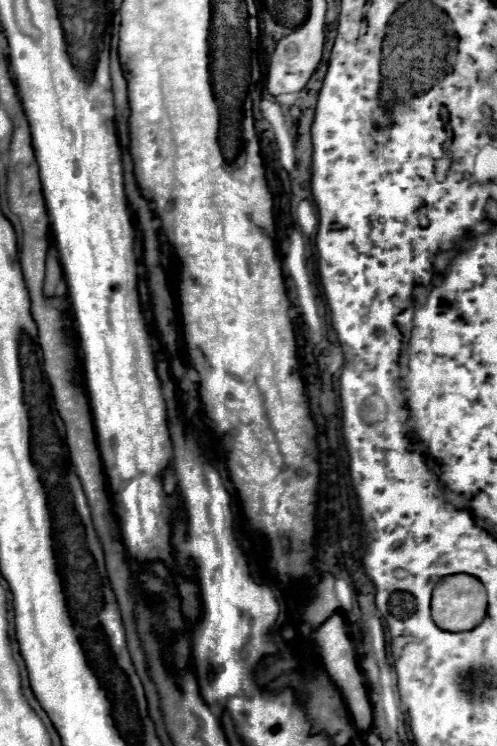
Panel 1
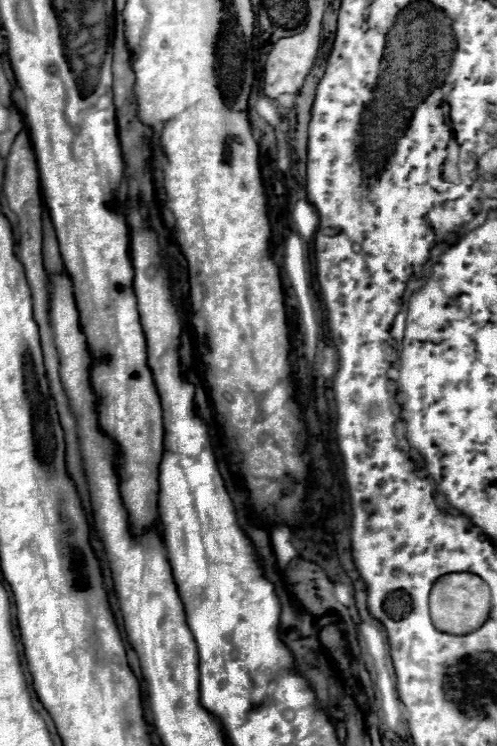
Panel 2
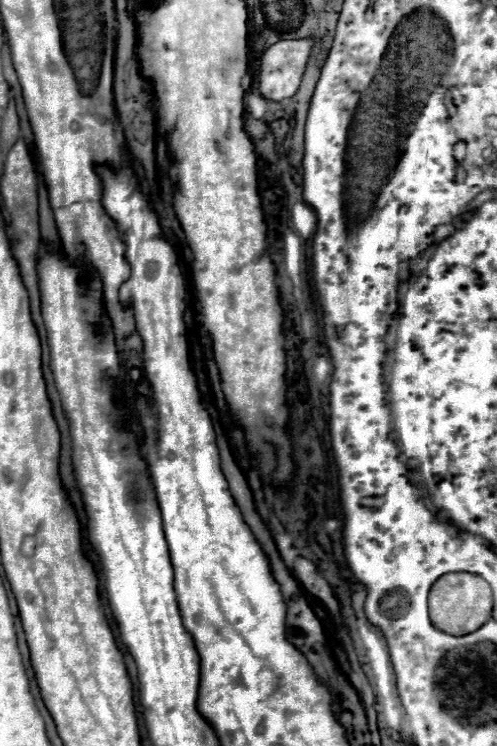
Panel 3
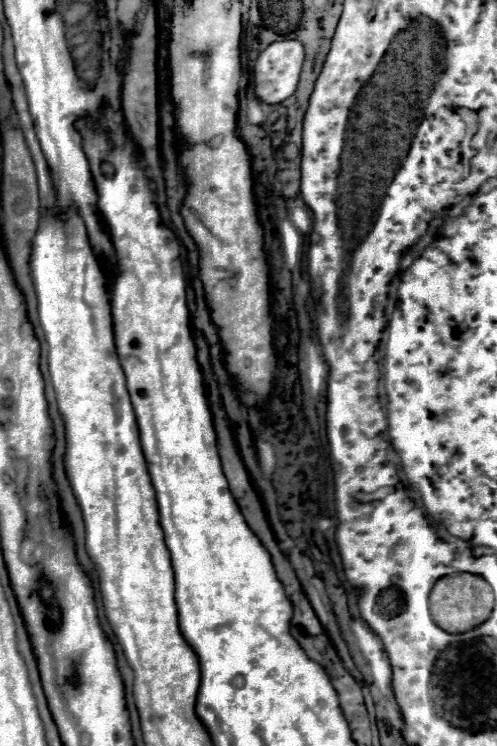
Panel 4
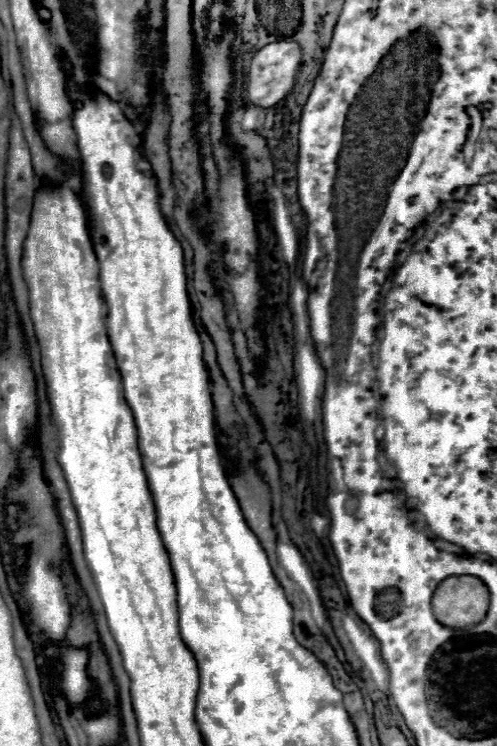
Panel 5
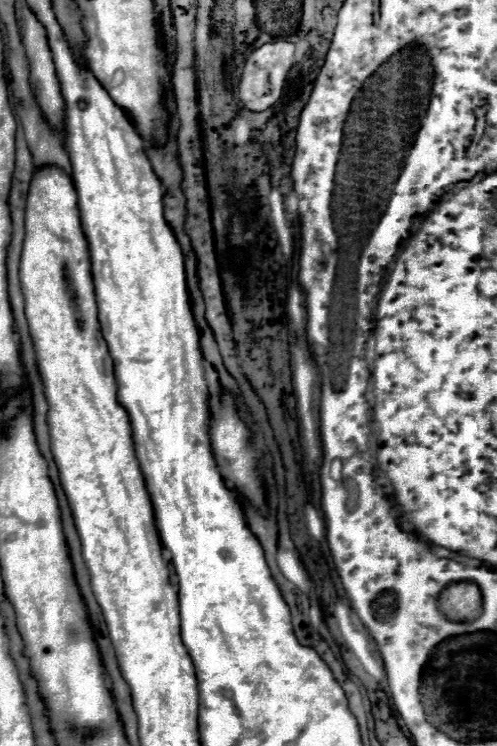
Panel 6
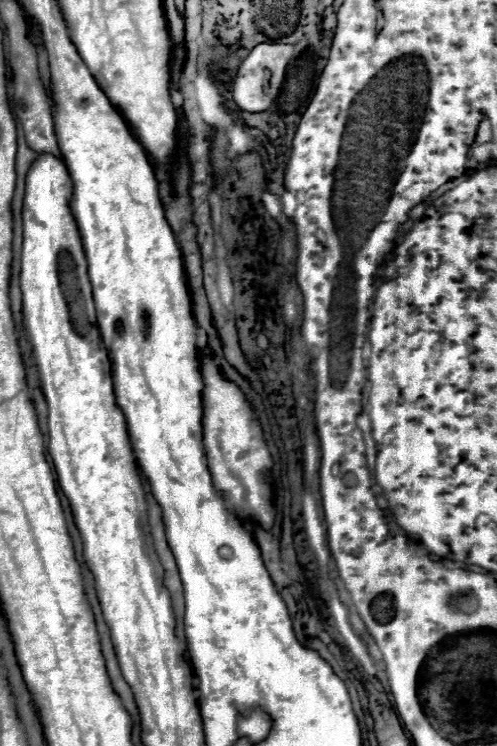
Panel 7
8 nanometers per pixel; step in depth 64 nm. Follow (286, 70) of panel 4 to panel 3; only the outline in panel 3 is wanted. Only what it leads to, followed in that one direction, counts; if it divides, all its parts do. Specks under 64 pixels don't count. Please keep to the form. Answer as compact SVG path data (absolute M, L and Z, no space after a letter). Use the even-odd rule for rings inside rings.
M312 38L280 40L272 44L260 64L260 94L274 102L294 96L300 88L312 46Z

